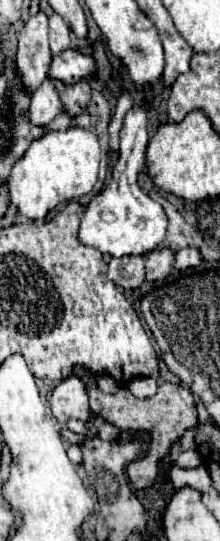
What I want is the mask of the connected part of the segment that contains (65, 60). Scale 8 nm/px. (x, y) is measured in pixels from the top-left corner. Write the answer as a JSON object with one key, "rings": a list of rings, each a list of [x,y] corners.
{"rings":[[[71,48],[53,56],[49,66],[49,78],[61,80],[65,84],[75,84],[77,80],[89,78],[91,74],[95,74],[95,60]]]}

